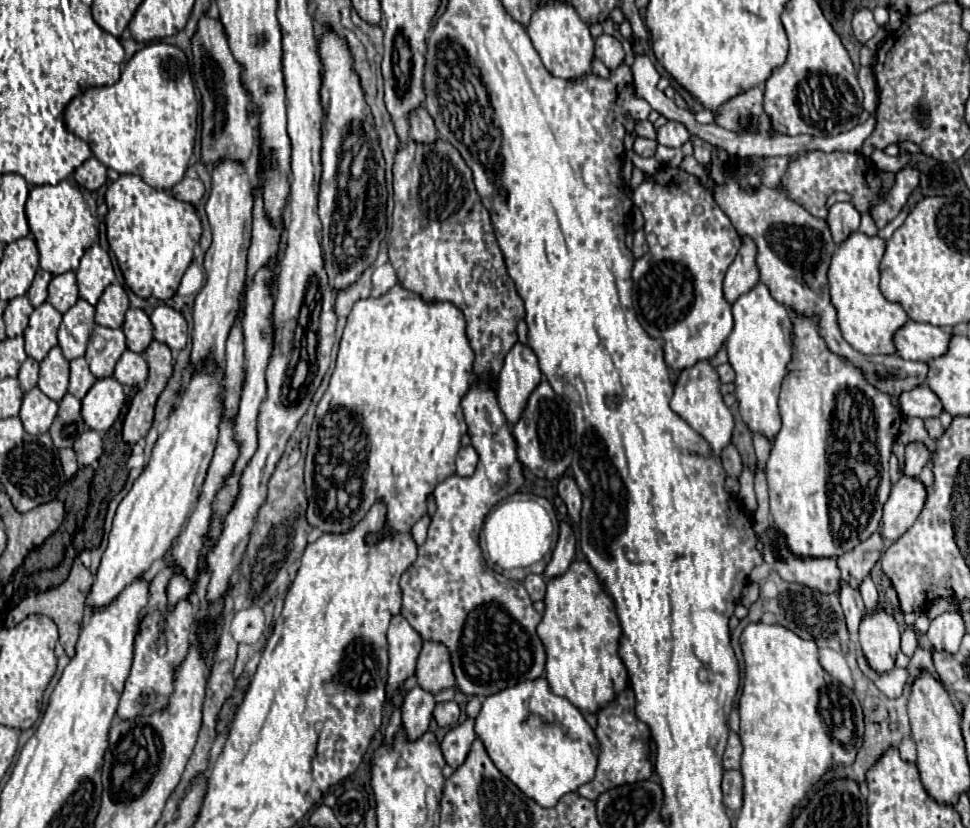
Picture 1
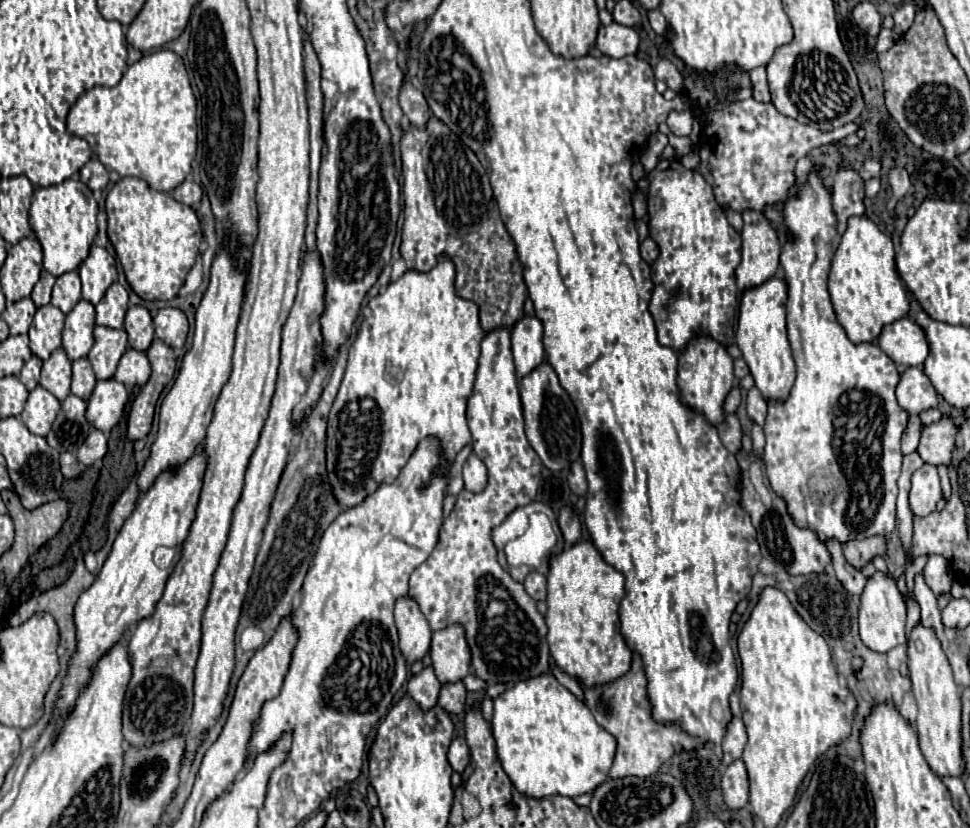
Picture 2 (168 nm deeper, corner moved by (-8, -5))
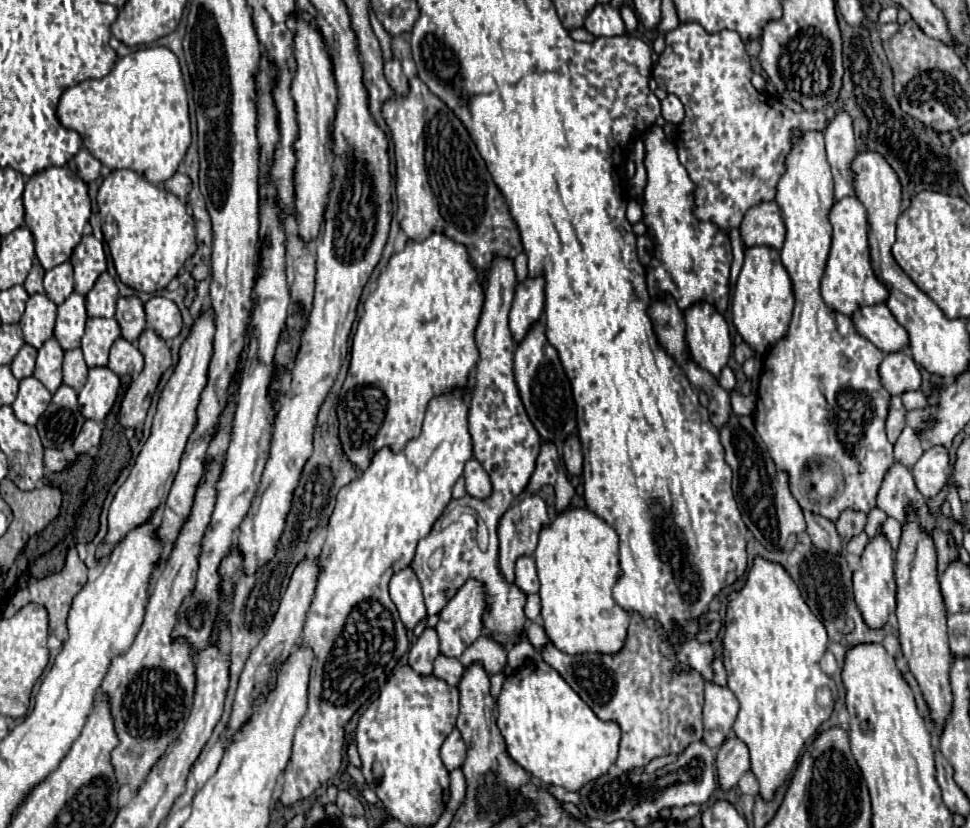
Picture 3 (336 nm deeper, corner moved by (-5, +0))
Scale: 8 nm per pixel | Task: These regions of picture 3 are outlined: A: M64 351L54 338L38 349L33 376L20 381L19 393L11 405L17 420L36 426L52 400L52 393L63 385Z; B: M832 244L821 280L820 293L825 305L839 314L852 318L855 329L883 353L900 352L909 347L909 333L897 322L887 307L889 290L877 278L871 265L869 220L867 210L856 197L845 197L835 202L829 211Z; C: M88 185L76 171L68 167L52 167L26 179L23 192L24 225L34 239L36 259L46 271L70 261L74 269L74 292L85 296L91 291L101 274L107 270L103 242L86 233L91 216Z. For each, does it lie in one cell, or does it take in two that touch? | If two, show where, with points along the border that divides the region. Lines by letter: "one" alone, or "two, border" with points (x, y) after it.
A: two, border (33, 377), (36, 377), (52, 392)
B: two, border (885, 304), (865, 305), (852, 317)
C: two, border (86, 233), (72, 250), (70, 260)

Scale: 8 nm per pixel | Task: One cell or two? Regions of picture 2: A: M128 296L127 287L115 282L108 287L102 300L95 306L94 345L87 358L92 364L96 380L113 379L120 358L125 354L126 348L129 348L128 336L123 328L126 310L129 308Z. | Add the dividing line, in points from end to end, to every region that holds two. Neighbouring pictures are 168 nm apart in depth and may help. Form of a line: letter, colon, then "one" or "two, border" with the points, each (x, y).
A: two, border (95, 326), (102, 325), (122, 328)

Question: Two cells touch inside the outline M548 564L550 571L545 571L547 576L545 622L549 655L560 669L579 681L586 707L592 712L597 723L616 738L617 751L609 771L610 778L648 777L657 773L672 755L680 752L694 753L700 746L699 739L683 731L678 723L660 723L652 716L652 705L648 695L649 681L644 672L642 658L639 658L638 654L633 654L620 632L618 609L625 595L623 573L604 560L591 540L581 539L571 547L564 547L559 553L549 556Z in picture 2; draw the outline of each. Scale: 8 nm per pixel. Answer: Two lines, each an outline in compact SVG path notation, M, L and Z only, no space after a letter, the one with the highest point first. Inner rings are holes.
M578 540L571 547L562 549L559 553L549 556L547 565L550 571L545 571L547 576L547 625L546 640L549 646L549 655L556 665L566 674L582 682L586 687L614 681L630 671L633 651L620 632L618 609L620 601L625 595L625 577L609 565L604 557L591 542L591 540Z
M633 654L630 671L614 681L592 687L579 682L586 707L597 723L616 738L617 751L609 771L612 779L626 776L648 777L657 773L672 755L680 752L694 753L700 746L699 739L683 731L678 723L655 721L648 695L648 682L642 658L638 654Z

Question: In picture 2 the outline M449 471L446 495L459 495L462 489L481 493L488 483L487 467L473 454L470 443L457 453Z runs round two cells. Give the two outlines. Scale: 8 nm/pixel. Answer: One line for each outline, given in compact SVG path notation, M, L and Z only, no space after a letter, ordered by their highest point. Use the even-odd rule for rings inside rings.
M470 443L466 444L466 446L457 453L457 456L449 468L450 475L448 475L448 491L446 491L446 495L459 495L460 491L464 489L462 468L464 463L466 463L466 459L471 454L473 454L473 448Z
M471 454L462 468L464 489L471 493L481 493L488 483L487 467L475 454Z

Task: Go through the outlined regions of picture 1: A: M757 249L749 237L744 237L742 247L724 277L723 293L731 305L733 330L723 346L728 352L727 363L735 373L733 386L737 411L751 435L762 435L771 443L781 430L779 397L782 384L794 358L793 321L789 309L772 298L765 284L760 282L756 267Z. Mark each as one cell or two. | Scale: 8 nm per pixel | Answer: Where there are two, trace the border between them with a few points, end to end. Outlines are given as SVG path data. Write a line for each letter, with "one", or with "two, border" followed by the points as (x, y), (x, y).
A: two, border (760, 282), (743, 293), (731, 305)

